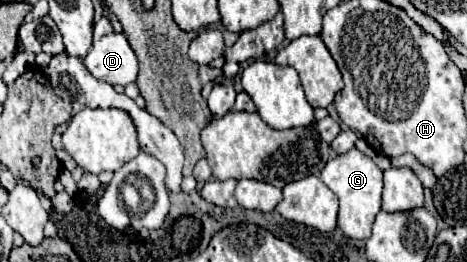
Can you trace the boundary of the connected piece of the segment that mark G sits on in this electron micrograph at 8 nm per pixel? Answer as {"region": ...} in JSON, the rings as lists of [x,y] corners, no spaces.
{"region":[[[351,148],[345,154],[337,154],[335,158],[331,158],[323,172],[319,174],[321,182],[333,190],[339,198],[339,218],[337,218],[337,226],[341,228],[341,232],[349,238],[357,238],[357,240],[365,240],[369,238],[371,226],[375,222],[377,212],[381,210],[381,190],[383,190],[383,172],[379,170],[379,166],[361,150]]]}

